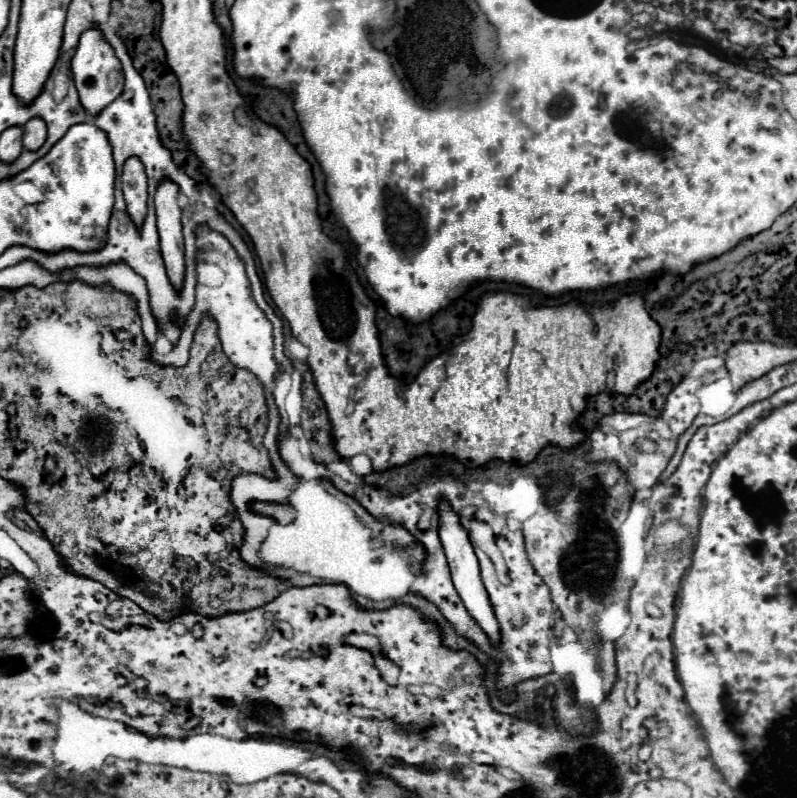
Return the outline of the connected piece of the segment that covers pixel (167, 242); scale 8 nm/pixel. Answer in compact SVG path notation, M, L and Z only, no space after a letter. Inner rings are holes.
M162 179L158 183L154 203L158 217L158 233L162 257L166 263L168 277L176 289L182 287L184 281L184 239L182 239L182 209L178 207L178 185L170 179Z

